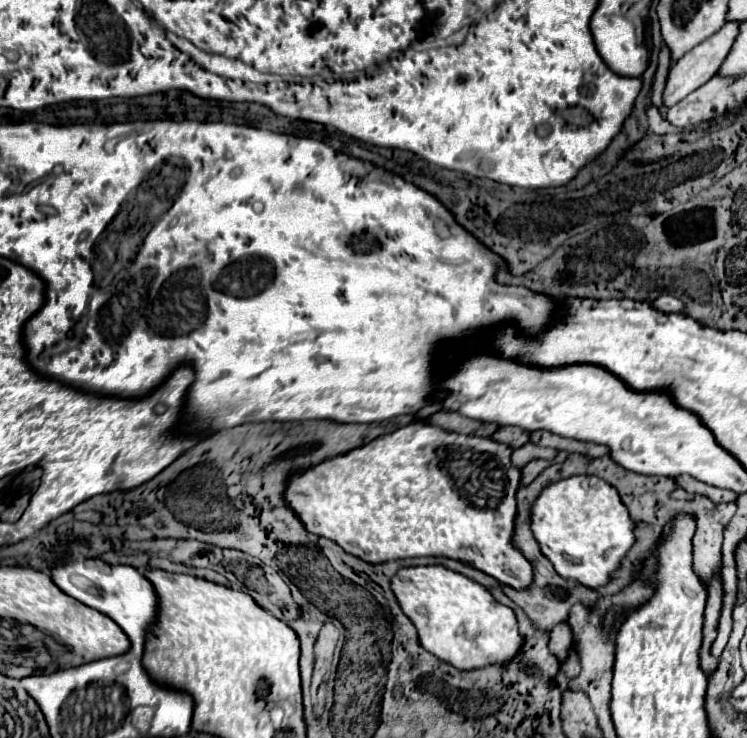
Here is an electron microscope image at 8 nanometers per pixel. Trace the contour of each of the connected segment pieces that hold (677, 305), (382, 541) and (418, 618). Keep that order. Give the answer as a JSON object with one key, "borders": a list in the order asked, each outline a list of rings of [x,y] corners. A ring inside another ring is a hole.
{"borders":[[[[662,296],[662,298],[658,298],[656,302],[654,302],[654,306],[666,313],[678,313],[683,309],[683,303],[678,298],[674,298],[674,296]]],[[[416,420],[346,454],[292,472],[286,484],[284,502],[302,520],[306,530],[336,542],[348,554],[358,556],[364,562],[378,564],[398,558],[446,556],[472,564],[500,584],[524,590],[532,584],[534,576],[530,562],[510,542],[520,482],[520,470],[510,464],[510,454],[510,446],[498,444],[492,438],[448,432],[440,426]]],[[[444,566],[402,568],[392,578],[390,586],[402,612],[416,626],[422,646],[458,670],[506,662],[522,644],[514,612],[498,604],[488,588],[458,572]]]]}

